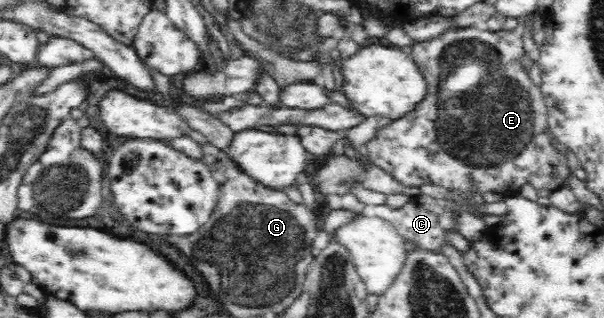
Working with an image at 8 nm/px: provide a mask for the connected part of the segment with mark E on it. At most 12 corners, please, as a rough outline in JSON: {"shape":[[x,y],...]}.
{"shape":[[523,31],[408,52],[424,97],[365,149],[417,187],[571,180]]}

